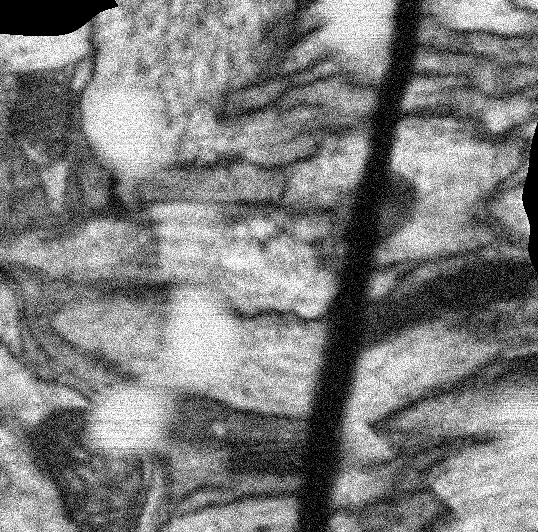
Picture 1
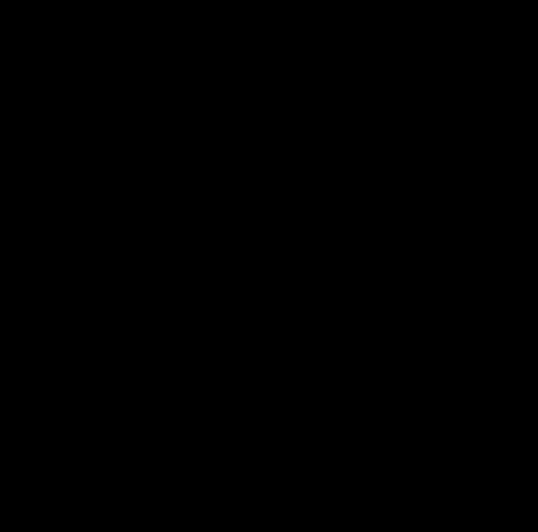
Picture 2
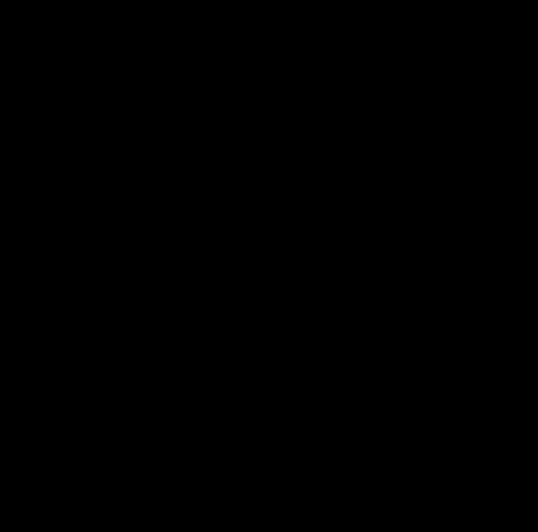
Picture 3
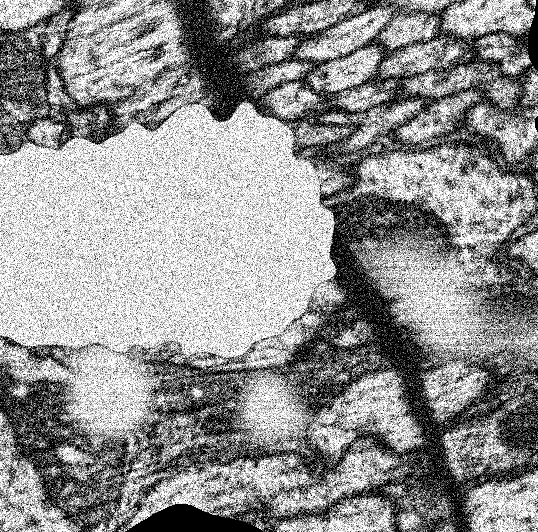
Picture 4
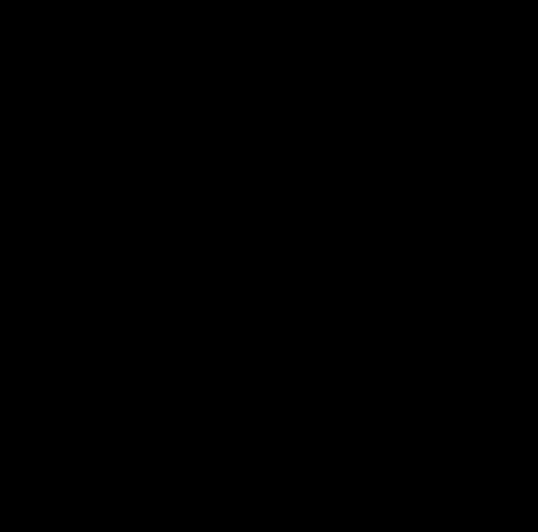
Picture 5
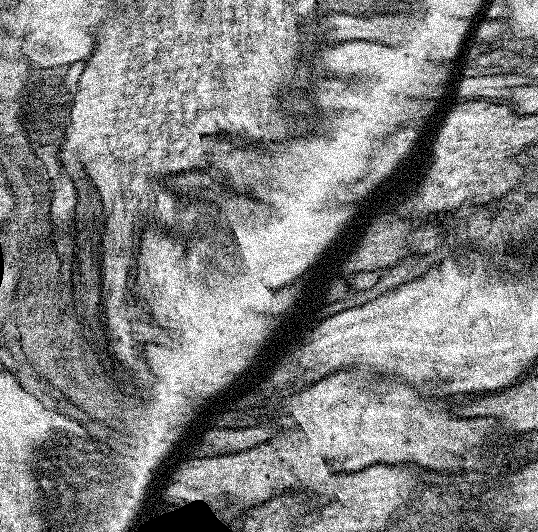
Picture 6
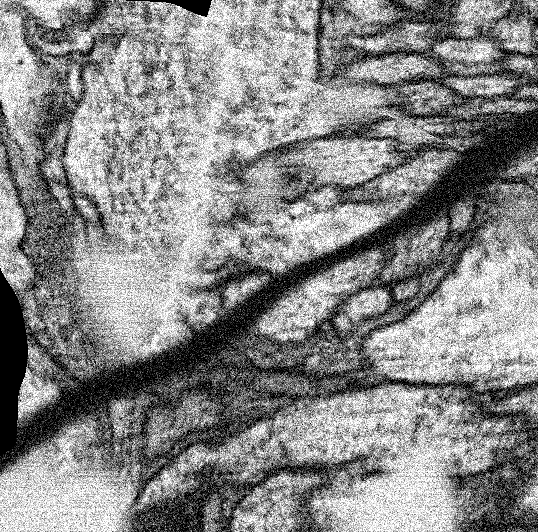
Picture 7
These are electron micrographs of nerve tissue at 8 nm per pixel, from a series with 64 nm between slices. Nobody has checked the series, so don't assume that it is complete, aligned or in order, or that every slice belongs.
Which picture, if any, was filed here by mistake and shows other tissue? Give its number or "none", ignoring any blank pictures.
none

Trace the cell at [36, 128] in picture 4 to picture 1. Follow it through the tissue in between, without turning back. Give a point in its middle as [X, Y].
[54, 177]

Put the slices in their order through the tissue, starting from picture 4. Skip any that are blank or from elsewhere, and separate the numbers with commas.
4, 1, 6, 7

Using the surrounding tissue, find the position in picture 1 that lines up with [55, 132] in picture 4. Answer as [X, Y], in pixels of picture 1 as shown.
[63, 168]

